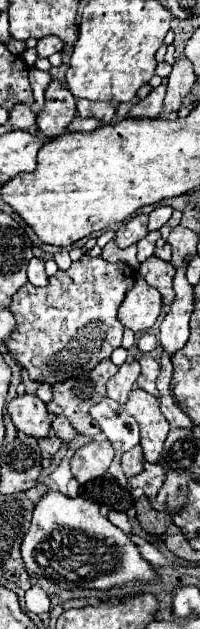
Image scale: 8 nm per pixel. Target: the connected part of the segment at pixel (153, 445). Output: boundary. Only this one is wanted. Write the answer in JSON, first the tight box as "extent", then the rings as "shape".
{"extent":[126,388,168,462],"shape":[[[134,388],[126,402],[128,414],[140,424],[140,446],[148,462],[156,462],[168,434],[168,420],[160,412],[158,398],[142,388]]]}

